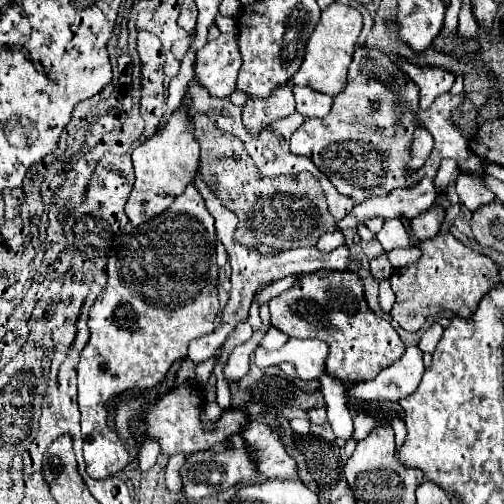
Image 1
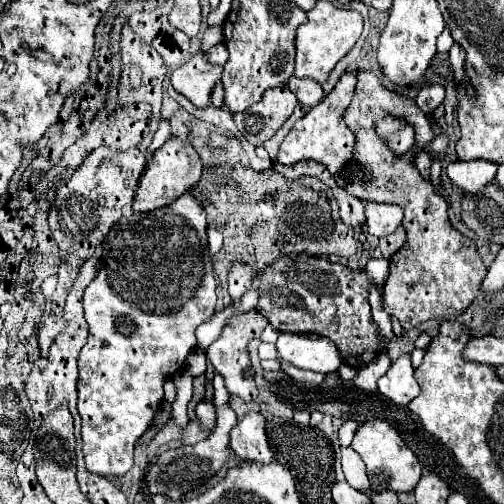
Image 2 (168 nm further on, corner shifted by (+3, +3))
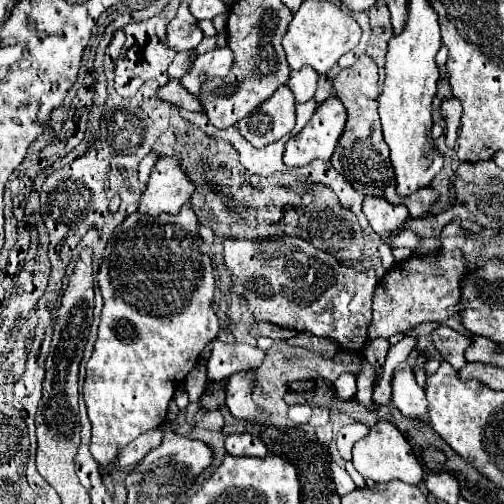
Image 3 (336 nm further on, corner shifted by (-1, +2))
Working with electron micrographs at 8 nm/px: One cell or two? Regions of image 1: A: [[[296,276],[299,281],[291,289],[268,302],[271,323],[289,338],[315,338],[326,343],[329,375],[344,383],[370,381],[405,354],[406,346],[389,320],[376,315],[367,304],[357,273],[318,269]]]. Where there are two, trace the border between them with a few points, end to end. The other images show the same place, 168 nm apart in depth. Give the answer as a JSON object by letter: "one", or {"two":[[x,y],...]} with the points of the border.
{"A":"one"}

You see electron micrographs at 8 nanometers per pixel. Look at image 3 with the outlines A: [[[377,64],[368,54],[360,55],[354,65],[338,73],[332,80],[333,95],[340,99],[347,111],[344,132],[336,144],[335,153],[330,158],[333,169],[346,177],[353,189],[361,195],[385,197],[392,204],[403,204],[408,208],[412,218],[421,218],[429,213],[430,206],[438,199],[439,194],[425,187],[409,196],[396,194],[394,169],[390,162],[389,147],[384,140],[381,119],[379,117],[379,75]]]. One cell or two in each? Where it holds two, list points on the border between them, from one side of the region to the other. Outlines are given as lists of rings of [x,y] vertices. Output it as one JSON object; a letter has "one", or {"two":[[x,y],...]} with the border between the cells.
{"A":"one"}

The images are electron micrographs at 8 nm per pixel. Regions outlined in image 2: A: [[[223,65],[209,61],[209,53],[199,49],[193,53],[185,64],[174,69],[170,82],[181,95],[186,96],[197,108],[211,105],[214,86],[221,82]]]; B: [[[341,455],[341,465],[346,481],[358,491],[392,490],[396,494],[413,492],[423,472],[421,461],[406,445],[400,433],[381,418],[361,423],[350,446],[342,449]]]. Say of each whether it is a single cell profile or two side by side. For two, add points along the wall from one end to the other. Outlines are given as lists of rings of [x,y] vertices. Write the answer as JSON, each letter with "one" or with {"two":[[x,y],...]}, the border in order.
{"A":"one","B":{"two":[[350,445],[363,461],[370,488]]}}

